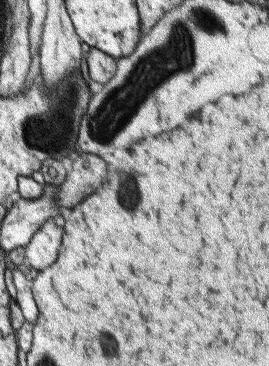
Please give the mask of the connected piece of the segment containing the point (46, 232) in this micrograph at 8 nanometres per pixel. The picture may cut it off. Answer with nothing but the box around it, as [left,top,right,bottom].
[24,214,65,271]

